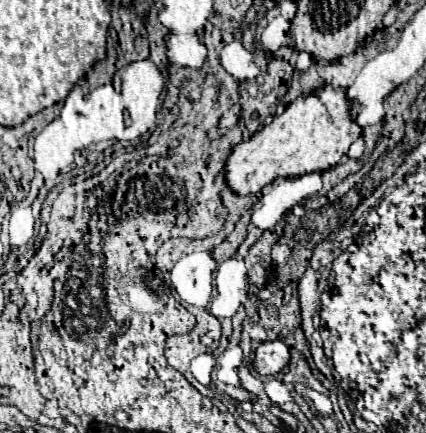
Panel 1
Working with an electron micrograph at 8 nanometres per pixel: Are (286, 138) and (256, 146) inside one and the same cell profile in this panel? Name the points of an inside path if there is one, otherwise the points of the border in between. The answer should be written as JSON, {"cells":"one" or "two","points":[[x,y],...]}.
{"cells":"one","points":[[269,135]]}

